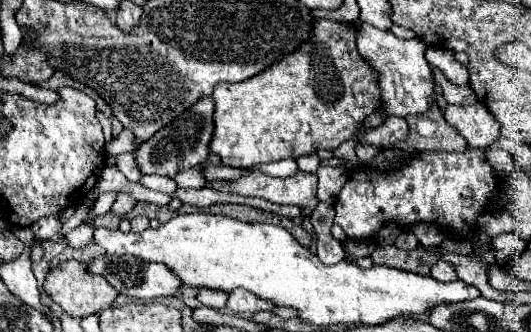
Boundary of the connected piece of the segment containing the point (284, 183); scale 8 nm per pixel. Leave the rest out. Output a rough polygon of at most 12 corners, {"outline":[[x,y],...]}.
{"outline":[[253,170],[211,186],[273,204],[319,204],[317,174],[291,178]]}

